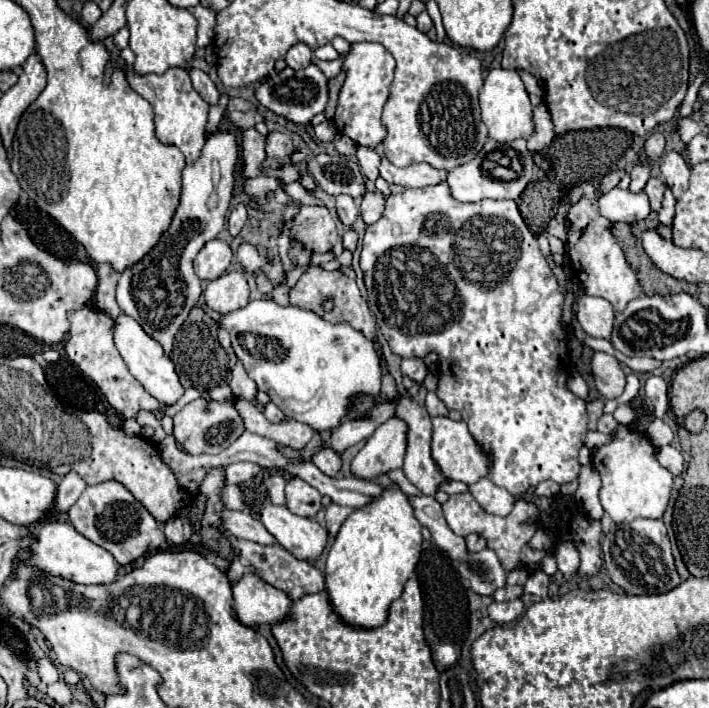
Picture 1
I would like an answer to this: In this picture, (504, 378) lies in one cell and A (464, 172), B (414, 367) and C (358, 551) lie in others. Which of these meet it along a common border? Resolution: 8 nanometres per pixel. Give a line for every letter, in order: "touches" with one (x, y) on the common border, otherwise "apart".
A: touches (474, 202)
B: touches (413, 357)
C: apart

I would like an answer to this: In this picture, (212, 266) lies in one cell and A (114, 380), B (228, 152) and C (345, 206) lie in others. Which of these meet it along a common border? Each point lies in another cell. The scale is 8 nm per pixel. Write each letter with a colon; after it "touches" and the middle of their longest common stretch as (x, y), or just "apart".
A: apart
B: touches (196, 256)
C: apart

